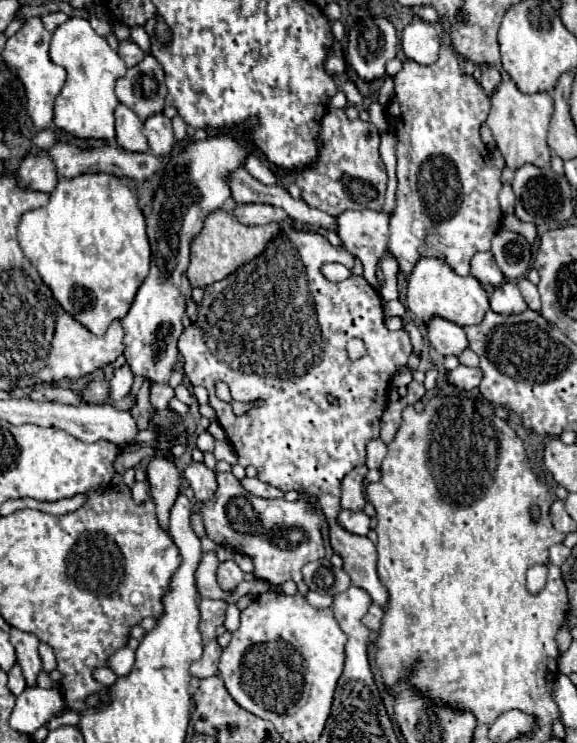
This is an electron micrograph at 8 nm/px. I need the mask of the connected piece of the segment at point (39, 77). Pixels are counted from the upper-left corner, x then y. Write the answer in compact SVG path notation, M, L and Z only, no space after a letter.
M27 18L25 24L21 26L21 30L17 30L5 44L1 56L3 62L15 70L17 78L23 82L25 92L27 92L27 112L33 120L33 124L37 128L49 128L51 120L53 120L53 102L55 96L61 92L63 84L65 84L65 70L55 66L49 60L49 40L51 40L51 32L45 30L41 18Z

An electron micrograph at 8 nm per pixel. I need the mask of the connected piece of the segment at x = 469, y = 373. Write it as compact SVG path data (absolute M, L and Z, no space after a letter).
M457 366L447 374L447 382L457 386L459 390L471 390L477 388L481 382L483 374L479 368L469 368L469 366Z

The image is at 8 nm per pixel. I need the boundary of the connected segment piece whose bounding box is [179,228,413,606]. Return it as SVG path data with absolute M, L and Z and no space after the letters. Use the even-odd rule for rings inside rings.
M283 228L271 242L269 246L257 256L253 258L251 262L239 266L233 274L229 274L225 280L219 280L211 286L205 288L205 296L203 296L203 302L199 304L199 312L197 312L197 322L191 324L189 328L185 328L185 332L181 334L179 338L179 352L185 360L183 364L183 370L185 370L185 376L189 378L189 382L193 386L205 386L209 390L209 404L215 408L217 412L217 420L219 424L223 426L235 454L237 454L237 462L241 466L255 466L257 468L257 478L261 482L267 482L283 492L289 492L289 490L295 490L299 494L307 494L307 496L315 496L321 504L321 510L327 518L327 524L329 524L329 538L331 538L331 548L335 550L335 554L339 554L343 558L343 570L349 574L351 578L351 584L353 586L359 586L363 590L369 592L369 596L373 598L375 604L383 606L387 602L387 588L381 584L379 576L377 576L377 550L375 550L375 544L367 538L367 536L357 536L357 534L351 534L351 532L345 532L345 528L341 528L341 524L337 524L337 514L341 510L339 506L339 498L341 498L341 480L347 472L351 472L355 466L361 466L365 464L365 448L367 448L367 442L373 440L373 438L379 438L379 424L381 424L381 414L389 402L387 394L389 394L389 386L391 386L391 378L393 374L407 364L407 358L411 354L411 340L409 340L409 334L405 330L397 330L397 332L391 332L387 330L385 326L385 320L383 320L383 302L381 302L381 296L377 294L375 288L371 288L367 284L367 280L363 276L349 276L347 280L343 282L329 282L323 274L321 274L321 266L325 262L339 262L347 268L353 268L353 256L343 248L343 246L333 246L325 236L321 236L319 232L311 232L311 230L293 230L293 228ZM351 338L359 338L363 340L365 344L365 354L359 358L359 360L351 360L349 354L347 354L347 348L345 344L351 340ZM217 380L225 380L231 388L231 396L233 400L239 400L239 402L249 402L249 400L255 400L255 398L261 398L265 404L261 408L253 408L249 412L245 412L243 416L235 416L233 414L233 408L231 404L227 402L221 402L217 396L215 396L215 382ZM329 398L335 398L337 404L331 404Z

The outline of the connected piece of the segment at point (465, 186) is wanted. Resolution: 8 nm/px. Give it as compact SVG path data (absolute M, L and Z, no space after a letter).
M441 46L439 60L435 64L421 66L421 64L409 60L409 62L403 64L403 70L395 76L395 98L387 106L387 112L389 112L389 118L391 118L391 126L395 128L397 138L399 138L399 146L397 146L397 180L399 180L399 186L397 186L397 208L395 208L395 212L389 220L389 230L391 230L389 252L399 262L399 270L405 274L405 278L409 278L413 266L421 258L439 258L439 260L447 262L453 268L453 272L457 272L459 276L467 276L469 274L469 262L471 262L473 254L491 250L491 240L497 234L497 230L501 228L503 214L501 214L499 200L497 200L499 190L501 190L501 170L497 170L493 162L485 162L487 148L485 148L485 144L481 142L481 136L479 136L479 126L487 120L489 108L491 108L491 104L489 104L489 98L485 96L483 88L473 80L473 76L469 76L461 70L459 58L457 58L457 54L453 52L451 46Z

